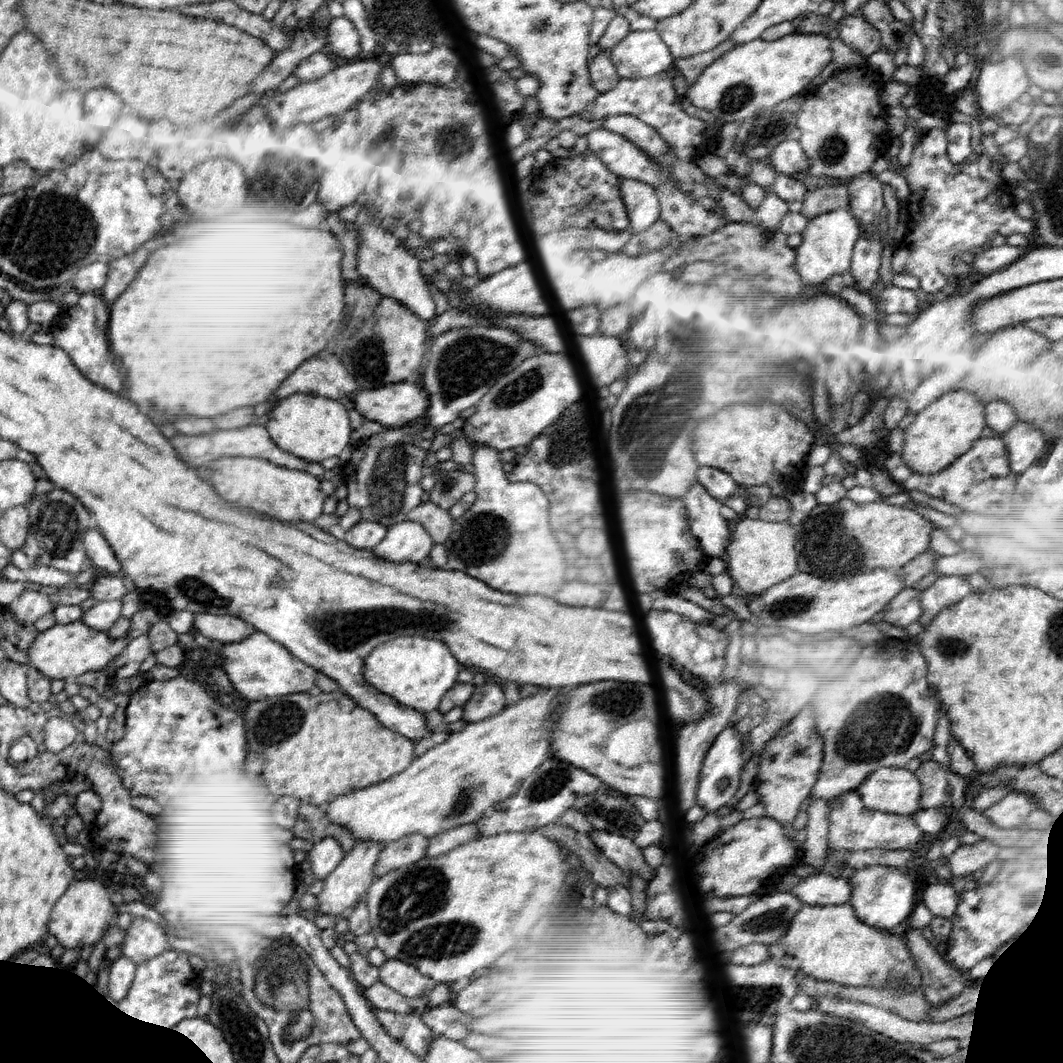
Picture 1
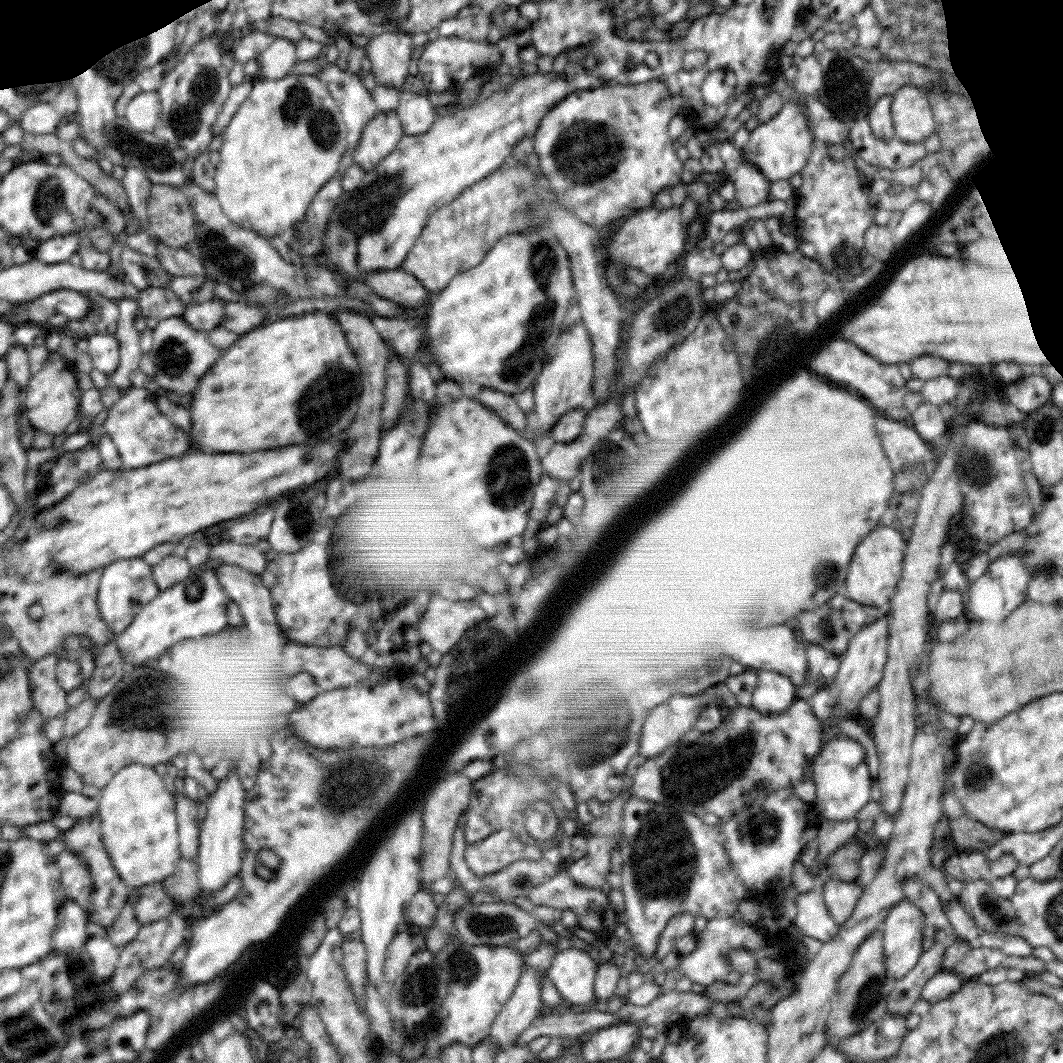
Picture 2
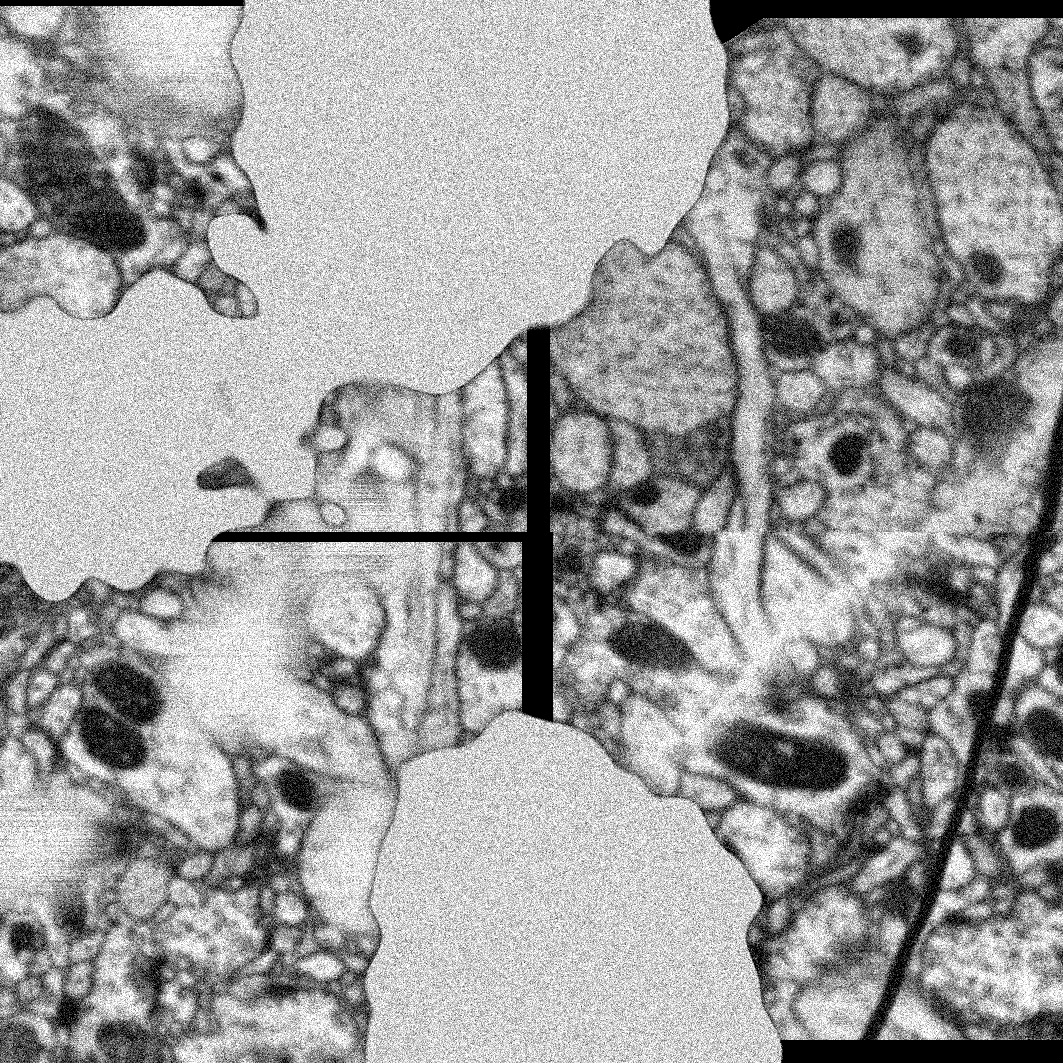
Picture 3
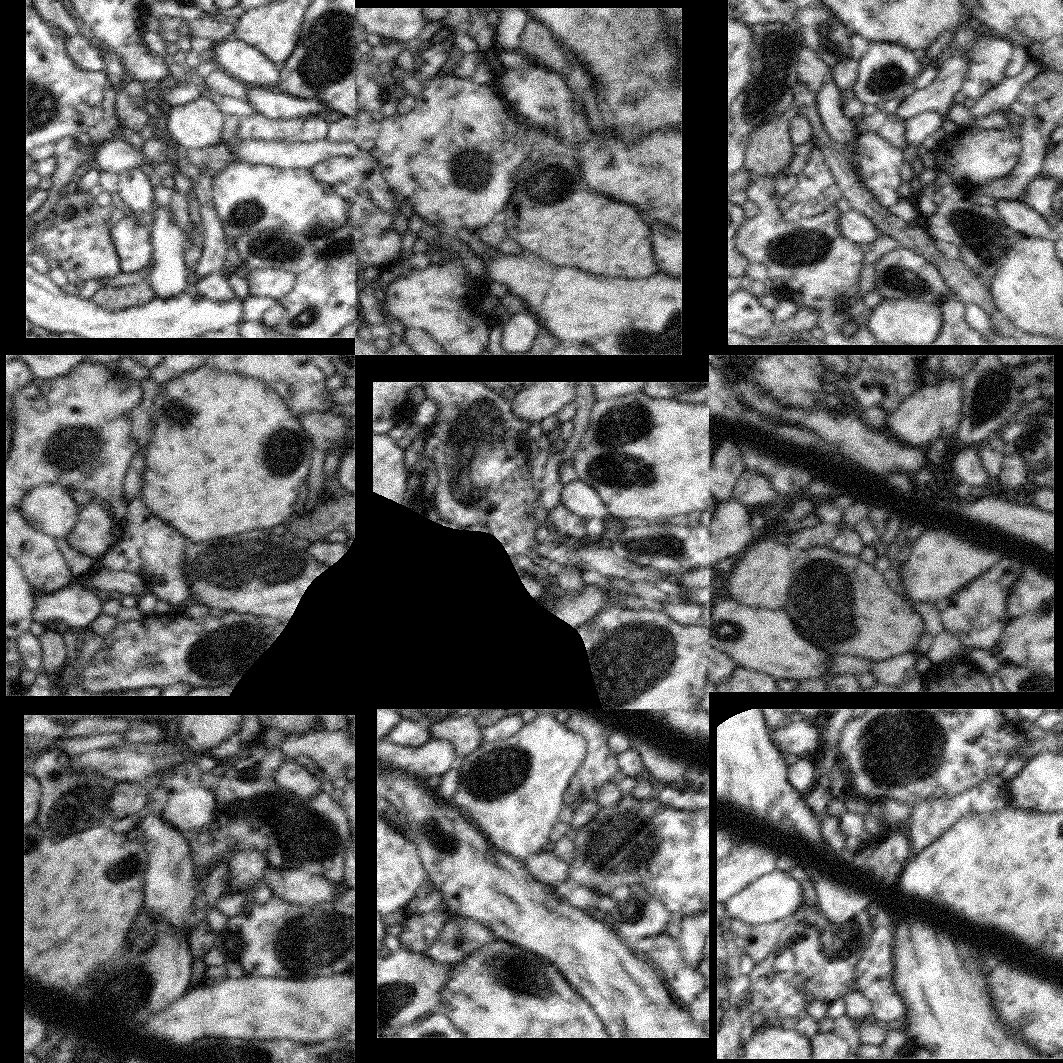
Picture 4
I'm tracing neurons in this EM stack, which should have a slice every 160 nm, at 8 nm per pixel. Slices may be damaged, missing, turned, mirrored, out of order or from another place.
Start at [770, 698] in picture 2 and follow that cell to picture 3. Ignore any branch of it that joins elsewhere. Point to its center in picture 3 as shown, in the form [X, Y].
[801, 391]

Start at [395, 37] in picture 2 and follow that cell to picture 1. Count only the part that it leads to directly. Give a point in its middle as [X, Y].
[351, 877]

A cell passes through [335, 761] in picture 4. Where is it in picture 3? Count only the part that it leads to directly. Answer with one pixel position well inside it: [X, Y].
[932, 450]

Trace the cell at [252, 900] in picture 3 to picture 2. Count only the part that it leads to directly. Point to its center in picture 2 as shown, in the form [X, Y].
[75, 306]

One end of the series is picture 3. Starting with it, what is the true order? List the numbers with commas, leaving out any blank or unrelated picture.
3, 1, 4, 2

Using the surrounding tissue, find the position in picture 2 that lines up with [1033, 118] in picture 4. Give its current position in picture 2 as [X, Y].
[61, 462]

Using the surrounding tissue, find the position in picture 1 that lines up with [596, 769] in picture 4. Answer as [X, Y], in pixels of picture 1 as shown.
[566, 504]

